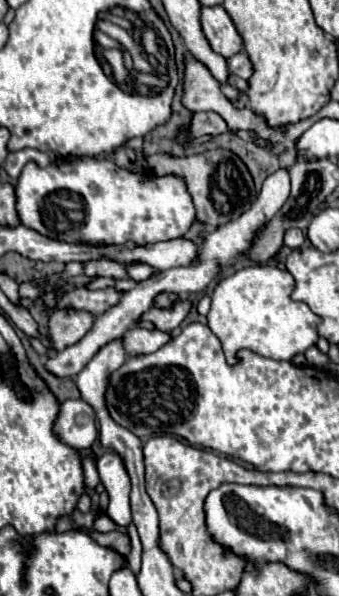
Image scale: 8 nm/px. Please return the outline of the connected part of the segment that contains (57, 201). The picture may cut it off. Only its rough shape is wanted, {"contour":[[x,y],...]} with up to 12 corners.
{"contour":[[105,158],[17,182],[21,224],[53,240],[153,244],[195,208],[177,176]]}

